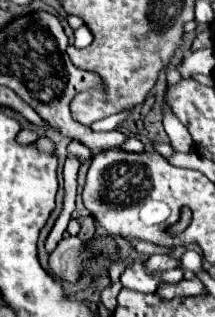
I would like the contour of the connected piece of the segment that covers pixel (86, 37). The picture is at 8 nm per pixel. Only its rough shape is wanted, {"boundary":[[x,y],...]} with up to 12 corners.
{"boundary":[[88,26],[74,32],[76,48],[86,48],[94,40]]}

